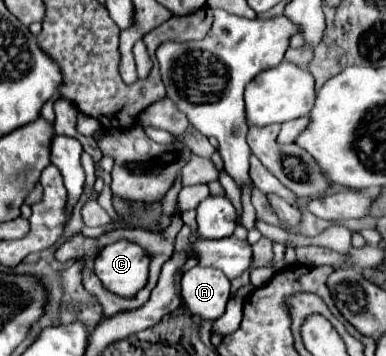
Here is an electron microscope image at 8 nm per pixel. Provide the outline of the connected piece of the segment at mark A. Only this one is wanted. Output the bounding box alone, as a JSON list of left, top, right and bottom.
[182,266,230,320]

